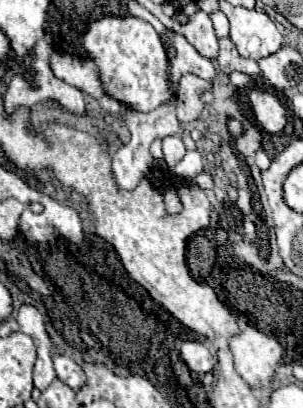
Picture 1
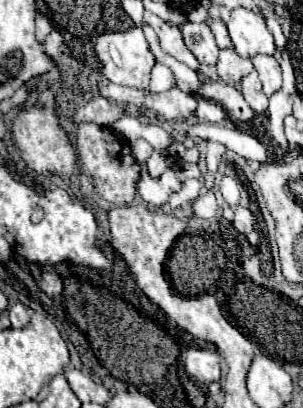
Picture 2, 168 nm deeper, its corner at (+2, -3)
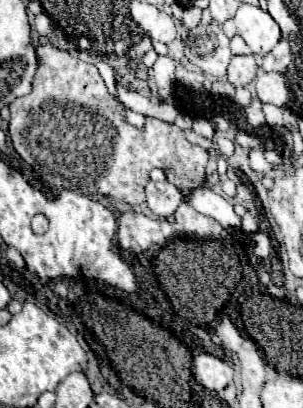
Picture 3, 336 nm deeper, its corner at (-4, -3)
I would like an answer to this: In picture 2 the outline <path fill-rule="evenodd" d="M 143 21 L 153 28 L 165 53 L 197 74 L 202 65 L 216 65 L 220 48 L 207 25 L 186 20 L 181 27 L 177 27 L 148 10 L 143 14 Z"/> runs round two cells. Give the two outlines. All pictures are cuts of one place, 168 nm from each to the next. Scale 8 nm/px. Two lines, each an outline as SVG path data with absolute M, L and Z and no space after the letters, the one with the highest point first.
M145 10L143 14L143 21L153 28L159 39L161 49L165 53L173 56L177 61L185 64L186 67L190 67L197 74L200 73L202 64L199 64L197 57L185 45L180 27L167 23L167 21L148 10Z
M186 20L180 30L185 45L197 57L199 64L215 66L220 48L216 45L210 28L203 23L194 23Z

